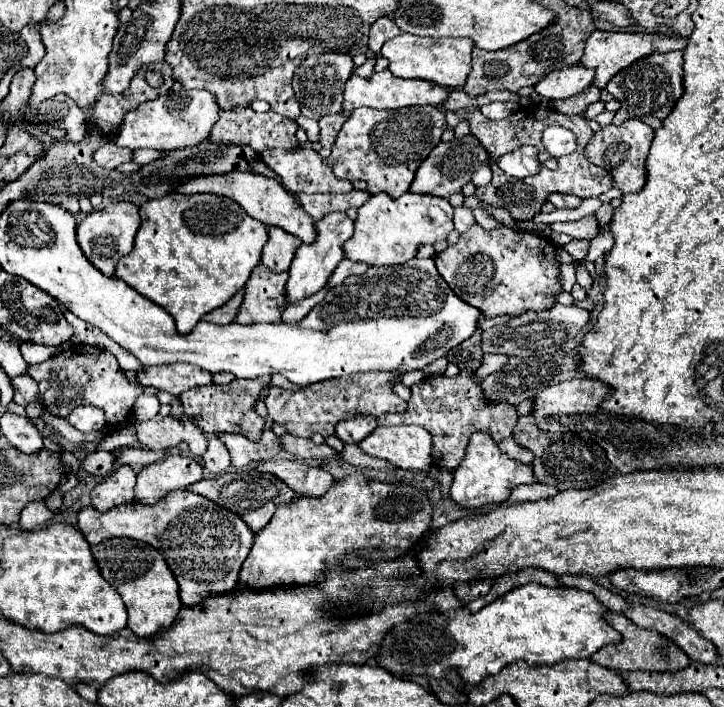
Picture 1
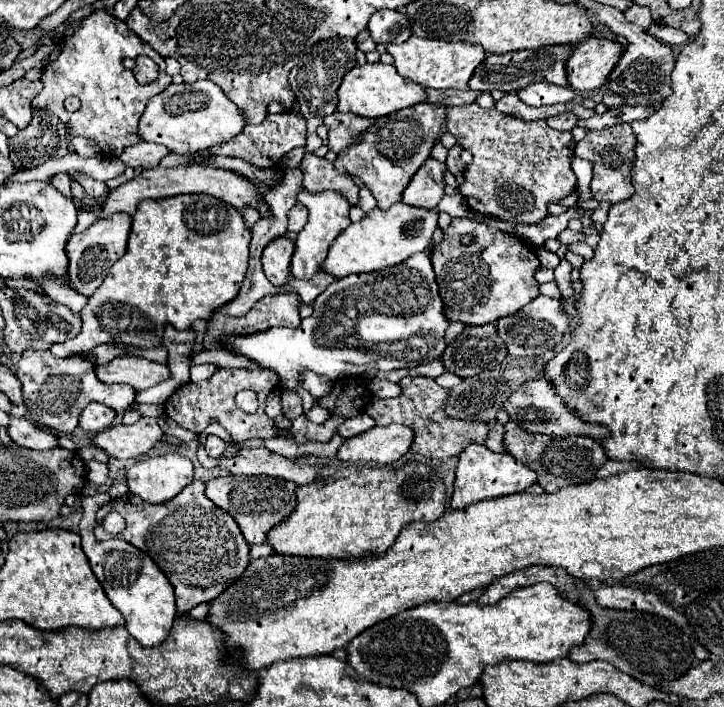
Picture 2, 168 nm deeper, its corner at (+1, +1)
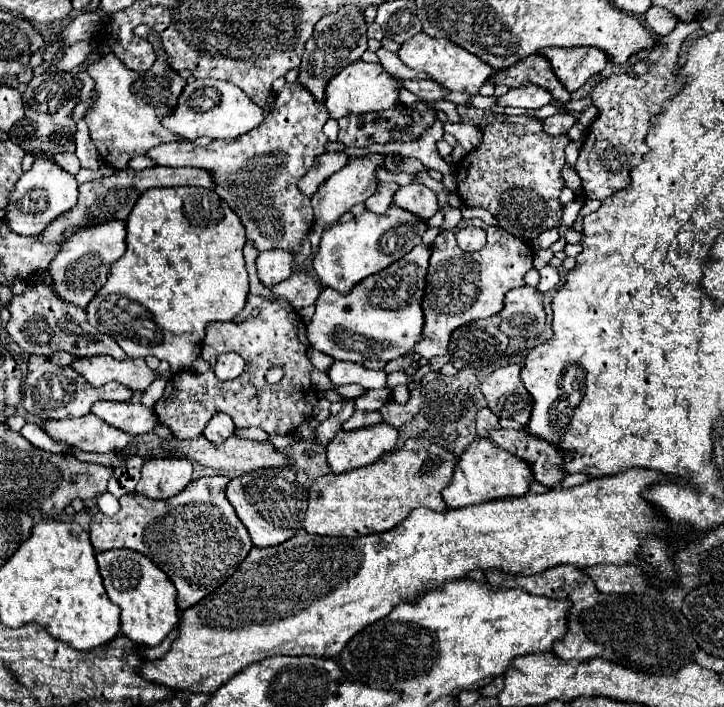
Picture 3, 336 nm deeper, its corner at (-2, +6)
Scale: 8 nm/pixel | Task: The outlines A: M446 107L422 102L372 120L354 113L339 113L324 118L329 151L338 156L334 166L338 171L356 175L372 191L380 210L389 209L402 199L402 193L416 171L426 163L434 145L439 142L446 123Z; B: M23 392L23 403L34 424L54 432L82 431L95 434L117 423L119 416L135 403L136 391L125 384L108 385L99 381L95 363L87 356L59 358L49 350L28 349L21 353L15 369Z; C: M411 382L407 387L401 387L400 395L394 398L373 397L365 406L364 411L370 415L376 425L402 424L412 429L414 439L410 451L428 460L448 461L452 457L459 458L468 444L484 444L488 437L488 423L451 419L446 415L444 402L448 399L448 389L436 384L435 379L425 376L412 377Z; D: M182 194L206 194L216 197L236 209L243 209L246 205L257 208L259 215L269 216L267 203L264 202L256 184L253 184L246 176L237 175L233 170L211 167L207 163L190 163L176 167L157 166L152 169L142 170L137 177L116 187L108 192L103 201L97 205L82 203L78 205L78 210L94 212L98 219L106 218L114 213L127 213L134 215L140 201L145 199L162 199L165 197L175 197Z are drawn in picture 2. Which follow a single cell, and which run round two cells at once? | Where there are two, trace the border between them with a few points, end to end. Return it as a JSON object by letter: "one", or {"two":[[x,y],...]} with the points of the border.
{"A":{"two":[[375,120],[361,138],[346,146],[337,154]]},"B":{"two":[[118,416],[109,406],[93,401],[80,412],[78,416],[79,428]]},"C":"one","D":"one"}

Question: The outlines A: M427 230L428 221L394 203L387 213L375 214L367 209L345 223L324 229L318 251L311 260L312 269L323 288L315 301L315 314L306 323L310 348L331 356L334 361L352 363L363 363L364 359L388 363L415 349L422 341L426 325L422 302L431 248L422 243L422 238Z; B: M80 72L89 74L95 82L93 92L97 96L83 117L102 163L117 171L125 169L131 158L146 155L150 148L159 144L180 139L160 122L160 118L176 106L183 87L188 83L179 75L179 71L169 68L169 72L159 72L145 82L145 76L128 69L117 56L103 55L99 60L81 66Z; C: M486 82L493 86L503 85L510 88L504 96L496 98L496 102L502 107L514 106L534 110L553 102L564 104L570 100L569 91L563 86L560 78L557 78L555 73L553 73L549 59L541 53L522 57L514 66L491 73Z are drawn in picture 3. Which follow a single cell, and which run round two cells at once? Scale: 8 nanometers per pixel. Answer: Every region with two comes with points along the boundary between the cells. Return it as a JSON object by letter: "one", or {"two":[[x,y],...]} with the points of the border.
{"A":{"two":[[421,243],[385,268],[363,278],[345,292],[330,286],[323,287]]},"B":"one","C":{"two":[[510,89],[526,83],[535,83],[544,87],[555,101]]}}

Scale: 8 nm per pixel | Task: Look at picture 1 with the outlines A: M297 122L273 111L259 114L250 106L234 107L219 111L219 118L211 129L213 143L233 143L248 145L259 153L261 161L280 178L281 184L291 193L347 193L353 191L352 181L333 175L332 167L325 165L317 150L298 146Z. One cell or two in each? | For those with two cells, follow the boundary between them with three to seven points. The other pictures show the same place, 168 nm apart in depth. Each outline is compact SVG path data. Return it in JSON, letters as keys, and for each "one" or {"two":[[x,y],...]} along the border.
{"A":{"two":[[297,145],[291,148],[265,147],[259,153]]}}

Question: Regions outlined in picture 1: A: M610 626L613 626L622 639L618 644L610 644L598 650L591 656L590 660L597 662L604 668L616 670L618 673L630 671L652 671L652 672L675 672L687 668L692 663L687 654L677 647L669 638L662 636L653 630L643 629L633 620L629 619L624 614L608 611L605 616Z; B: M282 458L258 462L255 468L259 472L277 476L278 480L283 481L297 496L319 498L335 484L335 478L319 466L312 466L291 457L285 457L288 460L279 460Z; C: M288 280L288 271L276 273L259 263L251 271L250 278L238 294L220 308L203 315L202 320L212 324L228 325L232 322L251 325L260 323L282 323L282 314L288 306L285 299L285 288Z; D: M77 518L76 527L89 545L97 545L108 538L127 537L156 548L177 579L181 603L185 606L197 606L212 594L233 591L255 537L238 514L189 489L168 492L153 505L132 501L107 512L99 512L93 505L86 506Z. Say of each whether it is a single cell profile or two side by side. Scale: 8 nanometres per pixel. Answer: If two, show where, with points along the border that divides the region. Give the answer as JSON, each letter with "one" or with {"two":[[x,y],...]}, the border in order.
{"A":"one","B":"one","C":{"two":[[242,290],[243,296],[237,308],[234,321]]},"D":"one"}

